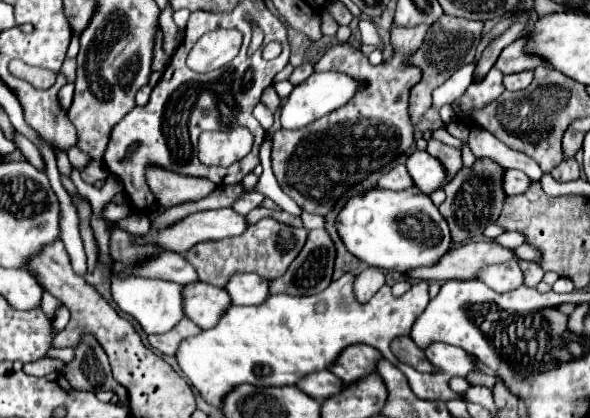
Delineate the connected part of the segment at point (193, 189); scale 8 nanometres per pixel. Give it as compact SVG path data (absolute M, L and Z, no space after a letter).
M152 167L148 171L148 185L156 191L162 207L180 205L182 201L198 201L208 197L216 185L208 179L188 179L186 175L176 175L172 171L160 171Z

